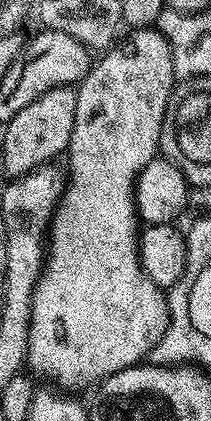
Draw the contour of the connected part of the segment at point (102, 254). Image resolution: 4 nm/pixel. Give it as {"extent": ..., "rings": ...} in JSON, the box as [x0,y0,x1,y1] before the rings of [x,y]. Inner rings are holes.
{"extent":[27,26,177,393],"rings":[[[155,26],[137,27],[131,33],[128,33],[124,40],[122,39],[115,45],[109,46],[93,62],[92,68],[88,70],[88,76],[81,79],[76,87],[78,109],[74,111],[74,133],[70,137],[70,145],[66,152],[68,163],[66,162],[64,196],[60,199],[60,204],[56,206],[56,212],[52,218],[52,225],[46,240],[44,271],[36,282],[36,288],[32,294],[32,316],[28,326],[27,370],[36,377],[41,375],[44,379],[56,379],[57,385],[55,384],[55,386],[68,393],[76,393],[79,387],[92,387],[95,383],[96,386],[103,384],[104,380],[109,379],[114,373],[118,373],[127,367],[135,367],[141,361],[147,360],[152,354],[154,345],[158,345],[158,341],[162,341],[162,337],[168,328],[167,294],[161,288],[156,287],[154,281],[150,281],[150,277],[146,277],[146,273],[140,264],[142,224],[139,215],[136,214],[136,178],[151,159],[157,158],[160,150],[162,121],[166,117],[166,109],[177,77],[174,73],[172,47],[168,44],[168,38],[157,31]]]}

